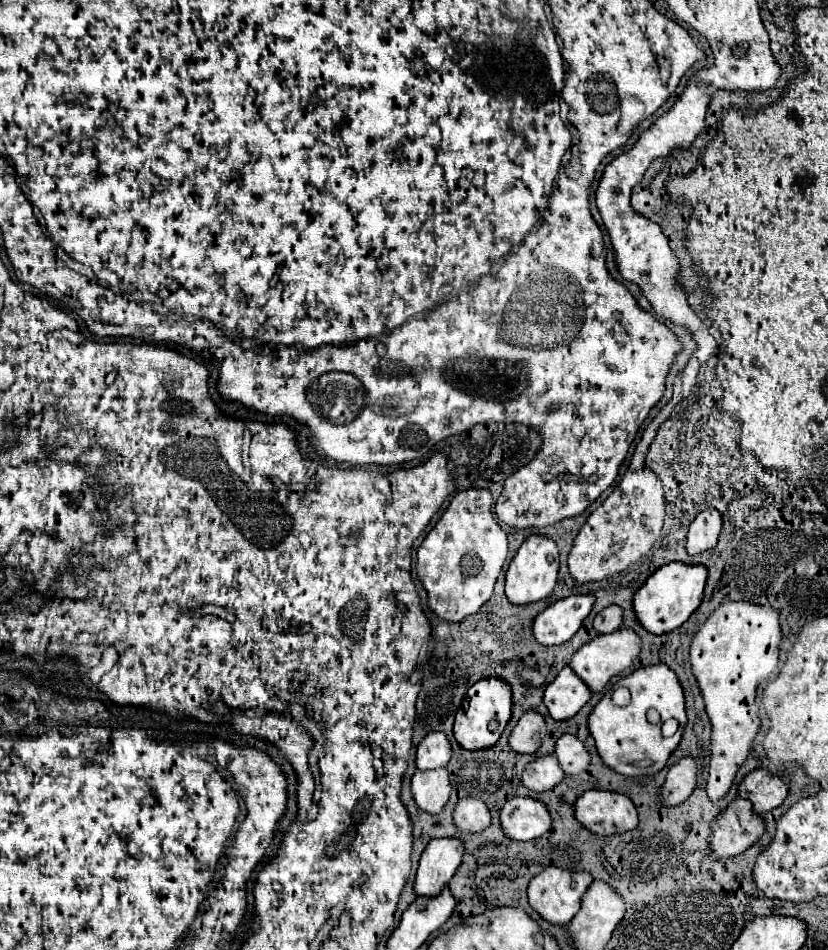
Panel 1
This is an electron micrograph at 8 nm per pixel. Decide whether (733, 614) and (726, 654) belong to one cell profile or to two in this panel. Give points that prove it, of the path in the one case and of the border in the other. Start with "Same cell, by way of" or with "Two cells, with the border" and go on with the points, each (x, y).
Same cell, by way of (736, 636)

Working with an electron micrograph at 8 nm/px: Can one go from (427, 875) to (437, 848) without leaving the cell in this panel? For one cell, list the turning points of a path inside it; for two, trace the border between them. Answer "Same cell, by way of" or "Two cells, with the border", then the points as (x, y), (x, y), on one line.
Same cell, by way of (431, 862)

